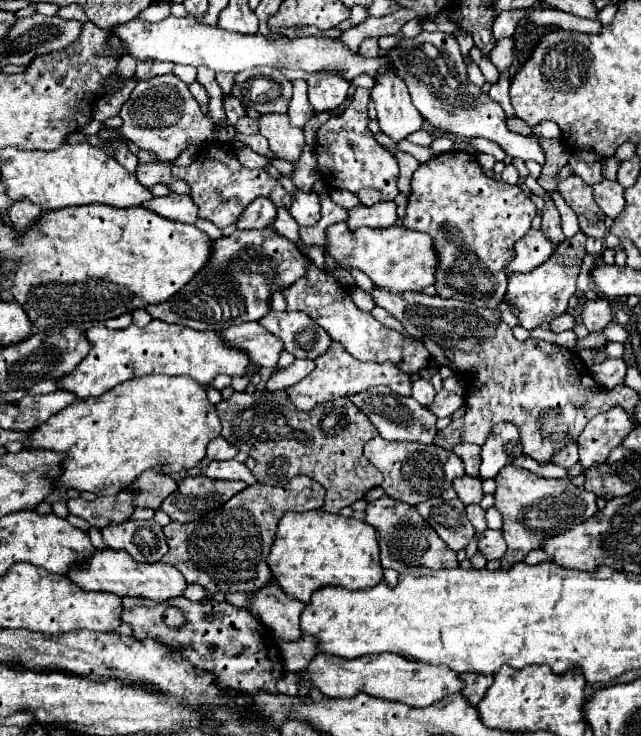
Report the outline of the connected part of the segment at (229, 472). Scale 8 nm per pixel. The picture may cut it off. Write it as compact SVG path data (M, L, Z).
M237 460L209 462L205 468L201 468L199 474L211 480L243 480L247 484L255 484L255 476L251 474L251 470Z

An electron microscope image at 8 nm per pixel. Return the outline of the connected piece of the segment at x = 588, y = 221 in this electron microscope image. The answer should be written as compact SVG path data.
M577 174L559 182L559 194L571 206L571 210L579 218L579 228L585 236L603 238L607 234L605 228L605 214L593 200L593 188L585 184Z

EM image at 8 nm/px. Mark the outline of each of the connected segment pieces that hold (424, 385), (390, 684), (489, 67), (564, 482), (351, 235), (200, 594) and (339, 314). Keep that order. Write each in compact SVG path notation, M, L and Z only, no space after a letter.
M417 378L417 380L413 382L413 398L415 398L419 404L423 404L423 406L431 404L431 400L435 398L435 388L433 388L433 384L431 384L429 380Z
M321 652L309 662L309 674L311 674L313 686L317 686L319 692L329 698L353 698L365 692L369 696L401 702L413 708L431 706L433 702L449 694L457 694L463 688L459 674L451 672L447 666L431 666L431 664L407 660L395 654L371 654L371 656L355 658L355 660L345 660L345 658Z
M473 48L471 50L471 58L477 62L477 66L481 68L481 72L483 72L483 76L485 76L485 80L489 82L489 84L495 84L497 82L497 78L499 78L499 70L485 58L485 56L481 56L481 52L477 50L477 48Z
M507 464L497 474L495 482L495 508L503 516L503 534L507 540L507 552L501 558L501 570L509 570L513 564L523 562L527 552L543 546L541 542L545 538L563 534L597 512L597 498L591 492L575 486L569 478L541 478L529 470Z
M345 222L333 224L327 230L329 244L327 254L331 254L339 266L349 268L355 266L363 270L377 286L387 288L391 292L405 290L423 290L429 284L435 284L435 272L439 266L439 258L435 254L433 238L423 232L411 232L405 226L391 228L359 228L351 232Z
M188 584L184 592L184 596L192 602L201 601L206 595L208 592L198 584Z
M309 259L309 268L305 276L283 290L287 311L303 311L313 322L317 322L335 342L339 342L353 358L359 362L393 362L407 374L417 374L419 368L427 366L431 356L419 340L401 336L395 330L385 328L371 314L361 312L353 300L350 291L342 286L330 272L318 269Z

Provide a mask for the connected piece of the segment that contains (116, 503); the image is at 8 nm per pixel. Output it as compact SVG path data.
M123 490L111 500L95 498L95 500L87 502L83 498L71 498L67 502L67 508L69 508L69 514L75 514L75 516L87 520L91 526L105 528L111 524L123 524L131 516L133 496L135 496L133 492Z

